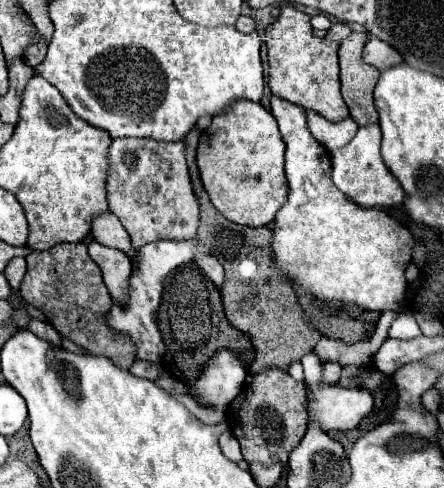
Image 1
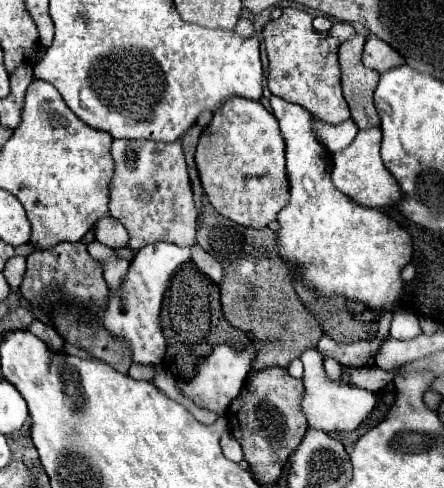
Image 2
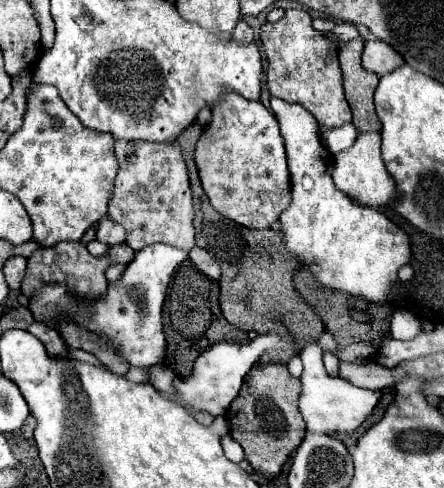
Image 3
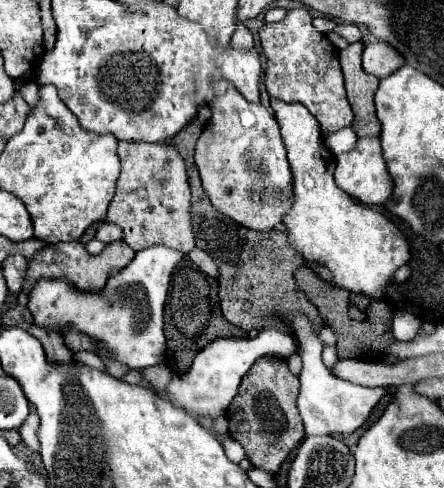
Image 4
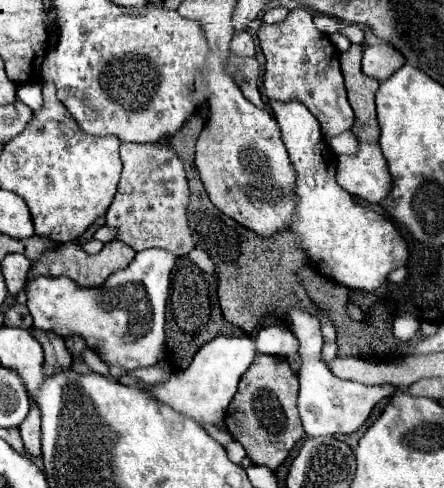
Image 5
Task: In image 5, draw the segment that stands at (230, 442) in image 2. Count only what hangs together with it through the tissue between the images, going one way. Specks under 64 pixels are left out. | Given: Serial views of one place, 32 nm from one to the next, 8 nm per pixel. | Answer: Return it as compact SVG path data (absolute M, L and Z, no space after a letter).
M232 442L232 444L228 444L228 446L226 446L226 454L228 454L228 458L230 458L234 464L240 464L242 458L246 456L246 452L244 452L244 448L242 448L240 442Z

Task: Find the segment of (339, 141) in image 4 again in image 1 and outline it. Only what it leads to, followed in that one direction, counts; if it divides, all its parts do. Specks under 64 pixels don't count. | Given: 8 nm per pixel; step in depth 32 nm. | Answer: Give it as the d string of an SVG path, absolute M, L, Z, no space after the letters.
M308 110L306 114L308 114L310 132L312 132L314 138L316 138L320 144L324 144L328 150L336 150L336 148L346 146L346 144L354 138L354 134L356 134L356 130L358 130L358 124L356 124L352 118L342 120L342 122L338 122L338 124L332 124L332 122L324 120L322 116L316 116L316 112L312 112L312 110Z

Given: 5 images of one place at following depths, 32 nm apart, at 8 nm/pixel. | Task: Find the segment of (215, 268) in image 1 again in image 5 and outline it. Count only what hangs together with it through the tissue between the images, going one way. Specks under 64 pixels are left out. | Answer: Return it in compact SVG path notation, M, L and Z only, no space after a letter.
M194 248L190 254L190 260L196 264L196 266L200 266L204 272L208 272L208 274L214 274L214 264L212 264L212 260L208 258L208 254L204 252L204 250L200 250L200 248Z

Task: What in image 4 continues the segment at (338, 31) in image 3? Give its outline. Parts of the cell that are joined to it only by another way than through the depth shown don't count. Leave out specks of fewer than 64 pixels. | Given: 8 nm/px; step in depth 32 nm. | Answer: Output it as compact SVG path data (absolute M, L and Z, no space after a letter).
M340 24L340 26L336 28L336 32L338 32L340 36L344 36L346 40L354 40L354 42L360 42L360 40L362 40L362 32L360 32L360 28L354 26L354 24Z

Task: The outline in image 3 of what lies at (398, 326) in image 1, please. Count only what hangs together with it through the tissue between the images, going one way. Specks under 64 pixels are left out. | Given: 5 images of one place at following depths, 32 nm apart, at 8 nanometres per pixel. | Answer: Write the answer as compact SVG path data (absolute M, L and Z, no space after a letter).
M396 310L392 314L390 332L396 340L412 340L422 332L422 322L408 310Z

